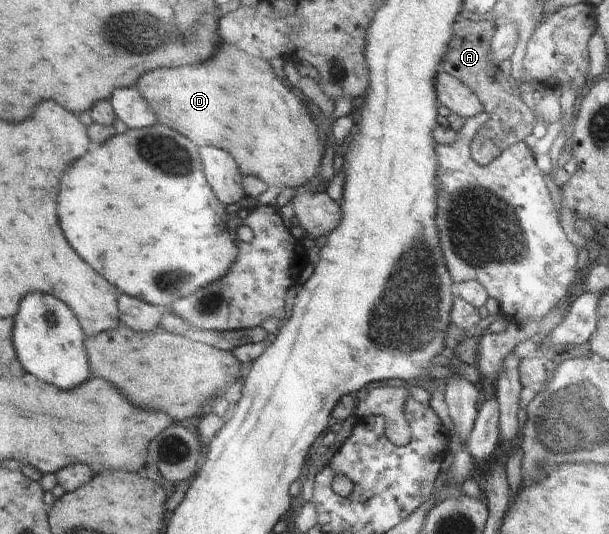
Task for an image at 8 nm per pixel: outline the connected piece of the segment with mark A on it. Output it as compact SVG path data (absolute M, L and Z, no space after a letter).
M460 18L452 24L452 40L448 45L448 50L440 62L440 69L448 72L448 74L454 76L454 78L461 79L472 92L478 96L480 102L484 108L484 112L487 114L488 124L492 128L496 128L498 132L502 132L505 138L505 144L498 144L498 148L502 146L512 146L515 142L524 140L527 136L532 134L532 127L535 125L533 120L533 112L526 106L526 103L520 99L521 87L514 82L513 77L503 75L499 66L496 66L496 62L492 60L492 54L490 54L490 40L494 36L496 30L496 24L492 26L492 22L482 22L469 20L467 18Z

